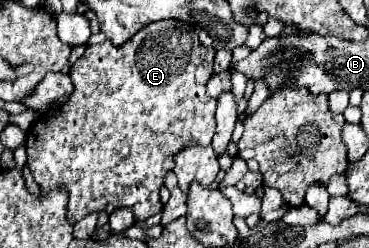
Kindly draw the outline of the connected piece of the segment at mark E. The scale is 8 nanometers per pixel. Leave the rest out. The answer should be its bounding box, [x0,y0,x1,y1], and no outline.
[26,19,216,225]

